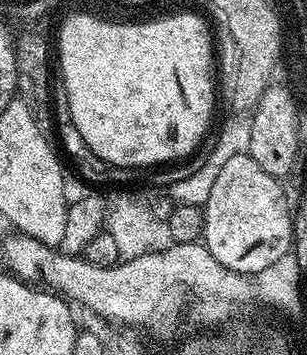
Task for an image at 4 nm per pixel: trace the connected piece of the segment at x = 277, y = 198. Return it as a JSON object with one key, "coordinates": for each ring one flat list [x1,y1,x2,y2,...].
{"coordinates":[[250,154,235,156,225,161,224,168,213,182,203,221,203,239,213,257,217,257,221,266,232,273,257,273,267,269,268,265,273,265,273,261,283,254,283,248,287,246,287,235,287,215,279,189,275,186,275,179,265,173,265,169,261,169,261,165,257,165,257,161,253,161]]}

